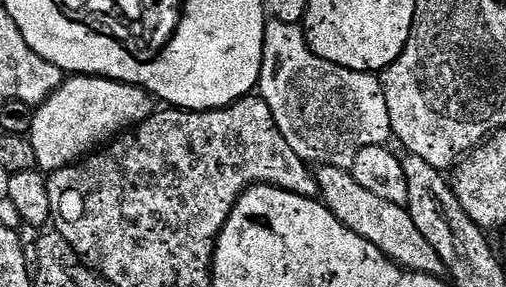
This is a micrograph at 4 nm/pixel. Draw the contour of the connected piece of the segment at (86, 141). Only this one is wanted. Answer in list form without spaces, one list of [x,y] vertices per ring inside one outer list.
[[[103,76],[64,79],[63,85],[34,109],[29,135],[33,150],[37,150],[38,167],[50,174],[84,159],[135,125],[144,124],[153,114],[151,104],[151,93],[137,84],[122,84]]]

